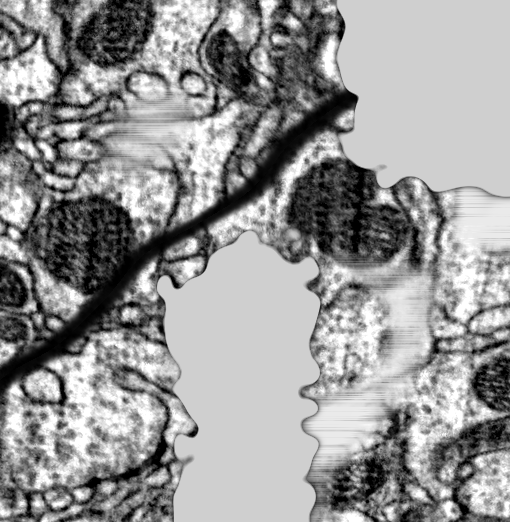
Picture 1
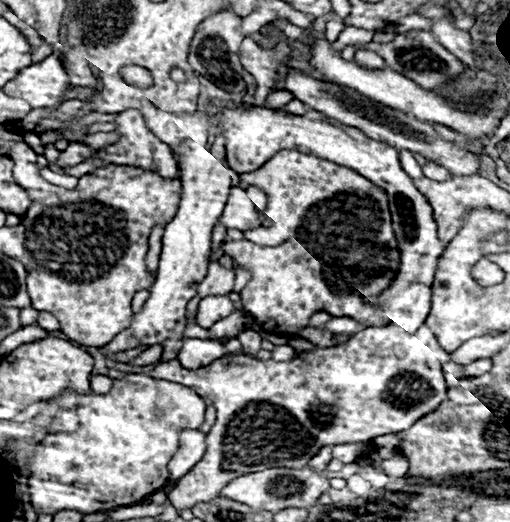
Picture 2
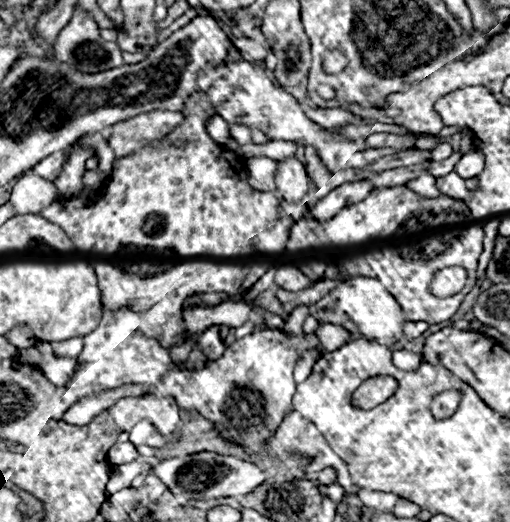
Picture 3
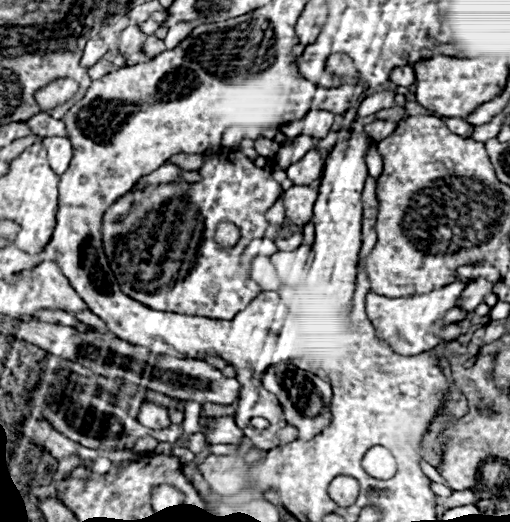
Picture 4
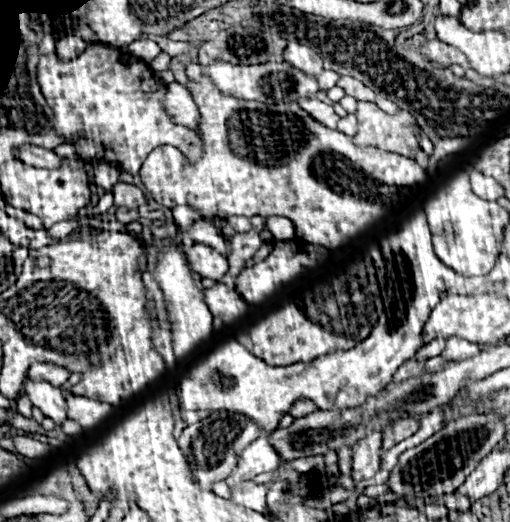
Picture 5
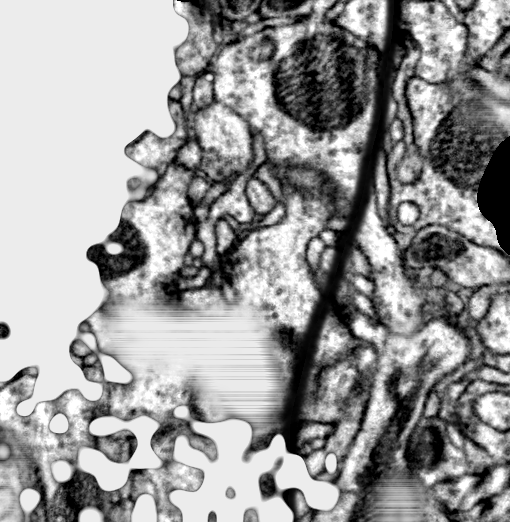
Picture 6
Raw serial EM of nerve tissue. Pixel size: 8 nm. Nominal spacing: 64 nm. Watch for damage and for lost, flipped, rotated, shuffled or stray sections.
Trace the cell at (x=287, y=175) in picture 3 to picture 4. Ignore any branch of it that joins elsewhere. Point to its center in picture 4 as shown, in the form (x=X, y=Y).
(x=291, y=265)

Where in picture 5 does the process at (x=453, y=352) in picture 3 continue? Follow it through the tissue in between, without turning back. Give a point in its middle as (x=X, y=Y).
(x=53, y=194)

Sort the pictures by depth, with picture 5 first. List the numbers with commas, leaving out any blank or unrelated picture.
5, 4, 2, 1, 6, 3

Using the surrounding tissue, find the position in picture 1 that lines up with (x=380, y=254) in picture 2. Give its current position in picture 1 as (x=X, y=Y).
(x=381, y=226)

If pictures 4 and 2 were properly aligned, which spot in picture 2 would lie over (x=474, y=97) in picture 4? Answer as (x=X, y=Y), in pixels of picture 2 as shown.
(x=33, y=355)

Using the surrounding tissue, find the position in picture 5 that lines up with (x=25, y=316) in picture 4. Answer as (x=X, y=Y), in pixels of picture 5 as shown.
(x=481, y=350)

